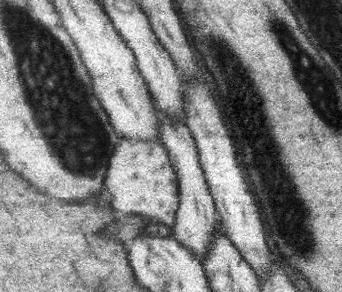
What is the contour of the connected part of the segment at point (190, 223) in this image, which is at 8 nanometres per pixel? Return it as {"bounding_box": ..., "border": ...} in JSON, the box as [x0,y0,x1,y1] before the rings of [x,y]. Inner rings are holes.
{"bounding_box":[160,111,222,257],"border":[[[161,111],[160,126],[163,144],[168,148],[170,159],[180,181],[180,209],[176,224],[172,227],[173,238],[202,257],[209,255],[212,243],[217,239],[217,230],[221,227],[222,219],[201,166],[196,139],[185,121],[169,119],[164,111]]]}

